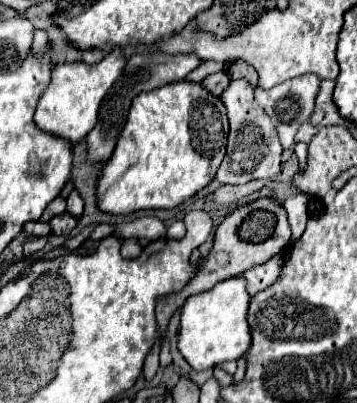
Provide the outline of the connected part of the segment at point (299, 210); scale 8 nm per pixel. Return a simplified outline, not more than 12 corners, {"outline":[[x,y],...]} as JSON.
{"outline":[[297,193],[283,206],[288,212],[294,244],[308,220],[312,194]]}

